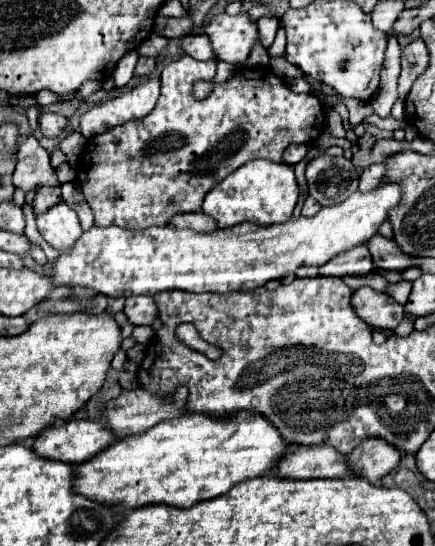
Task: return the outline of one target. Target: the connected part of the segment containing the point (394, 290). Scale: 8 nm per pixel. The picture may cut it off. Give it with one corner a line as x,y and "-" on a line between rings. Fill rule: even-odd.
398,282
398,284
390,284
386,290
384,290
388,296
392,296
396,302
404,304
410,296
410,282

